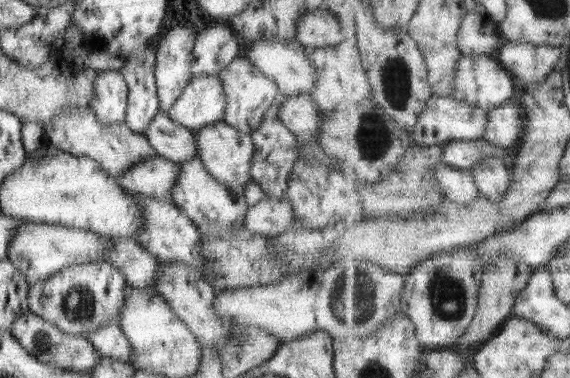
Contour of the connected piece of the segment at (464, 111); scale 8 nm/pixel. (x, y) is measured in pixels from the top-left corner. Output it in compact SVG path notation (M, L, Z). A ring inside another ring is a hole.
M435 95L430 99L429 109L422 113L420 125L412 131L412 136L423 147L435 145L442 147L453 140L479 140L485 138L490 121L490 111L484 107L458 100L455 96Z

